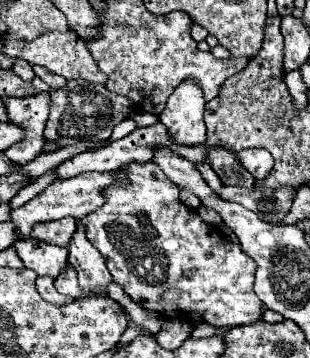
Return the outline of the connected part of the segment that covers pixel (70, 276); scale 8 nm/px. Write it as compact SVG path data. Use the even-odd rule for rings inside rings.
M67 267L57 279L55 279L55 287L59 289L59 293L69 295L73 299L83 299L85 293L79 289L77 285L77 273L73 271L73 267Z

